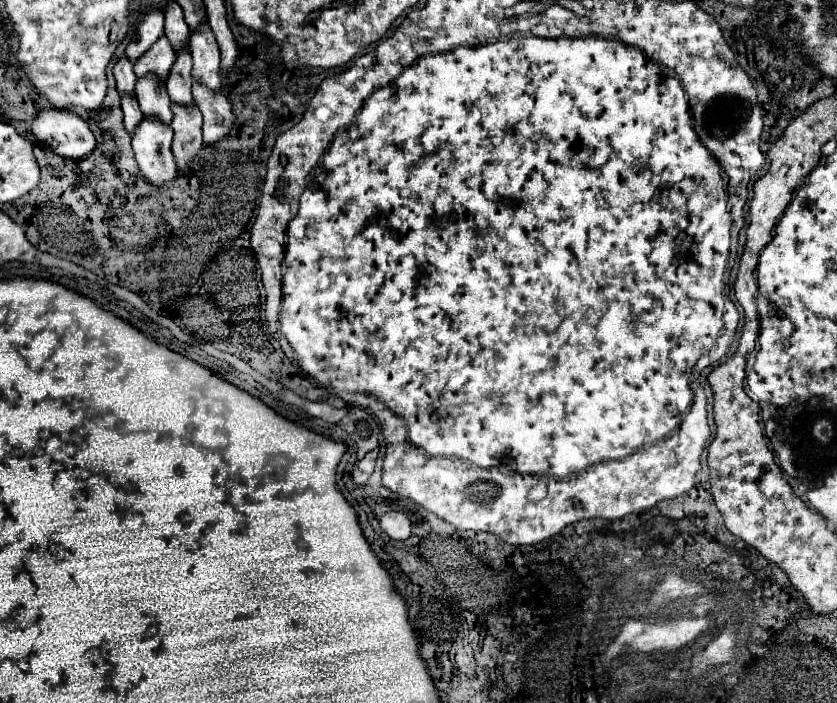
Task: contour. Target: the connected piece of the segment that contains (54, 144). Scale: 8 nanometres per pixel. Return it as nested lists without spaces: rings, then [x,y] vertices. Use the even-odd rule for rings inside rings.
[[[42,110],[32,124],[32,134],[52,152],[70,160],[84,160],[96,148],[96,138],[88,124],[66,110]]]

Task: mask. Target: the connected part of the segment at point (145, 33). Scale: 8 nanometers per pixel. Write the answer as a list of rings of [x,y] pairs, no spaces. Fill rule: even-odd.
[[[150,10],[144,14],[142,22],[138,24],[136,36],[132,38],[132,42],[126,48],[126,56],[132,60],[132,64],[136,64],[140,60],[140,56],[164,34],[164,14],[158,10]]]

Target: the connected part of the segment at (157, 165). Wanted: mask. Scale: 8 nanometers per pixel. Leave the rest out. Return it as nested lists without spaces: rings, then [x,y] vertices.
[[[144,118],[132,134],[132,148],[140,174],[152,186],[168,186],[168,182],[178,176],[170,144],[172,128],[154,118]]]

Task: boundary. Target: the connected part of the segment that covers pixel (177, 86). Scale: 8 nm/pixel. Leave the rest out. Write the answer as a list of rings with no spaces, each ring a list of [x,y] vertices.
[[[188,52],[178,54],[176,66],[172,66],[172,70],[170,70],[166,90],[168,90],[168,96],[174,104],[194,106],[194,98],[192,98],[192,56]]]

